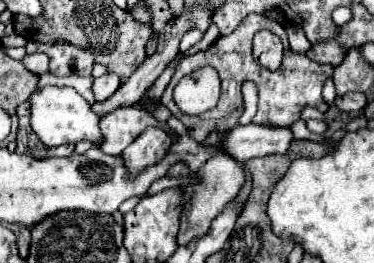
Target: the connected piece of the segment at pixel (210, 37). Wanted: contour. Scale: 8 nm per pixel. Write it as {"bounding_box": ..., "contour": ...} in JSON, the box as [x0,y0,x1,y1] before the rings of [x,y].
{"bounding_box":[180,24,219,58],"contour":[[[211,24],[204,37],[187,51],[180,52],[180,57],[185,58],[194,55],[199,51],[204,51],[204,49],[207,49],[212,43],[214,43],[219,36],[218,28],[216,25]]]}

